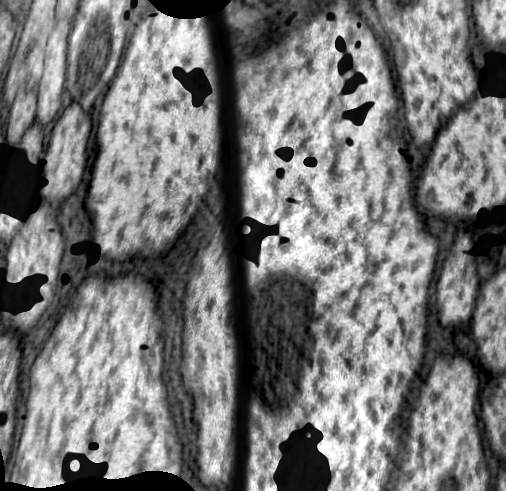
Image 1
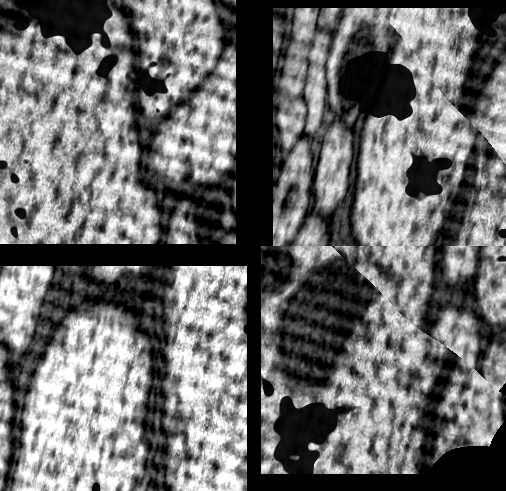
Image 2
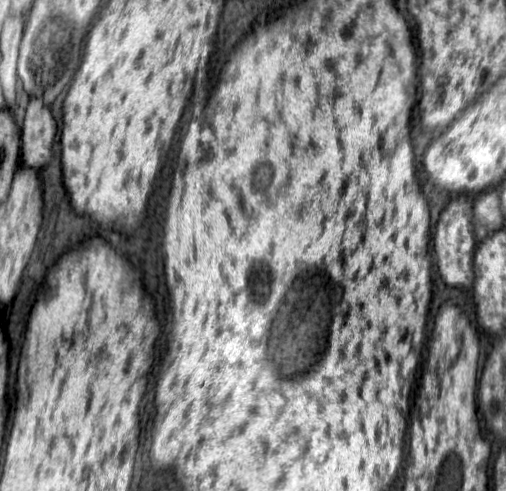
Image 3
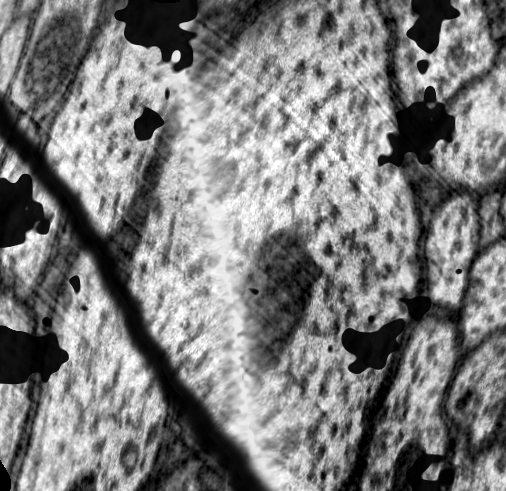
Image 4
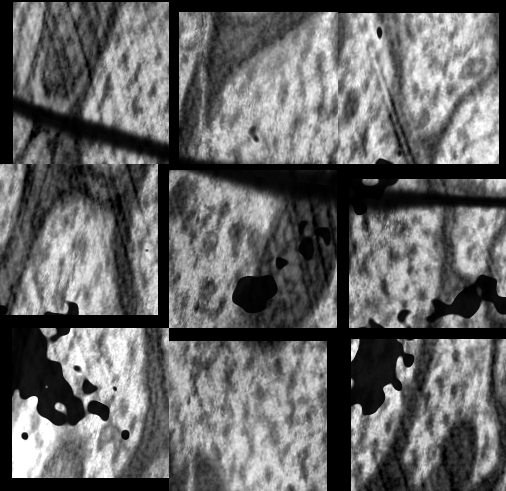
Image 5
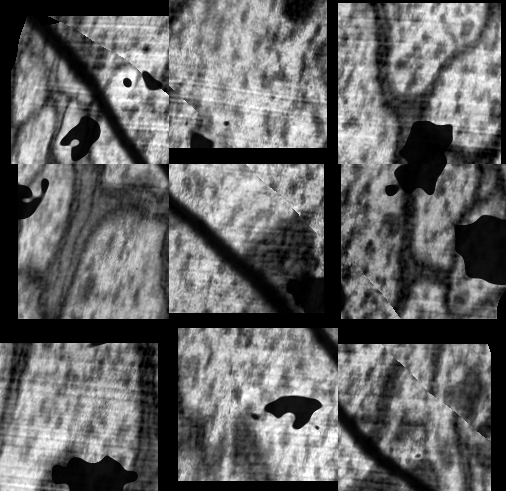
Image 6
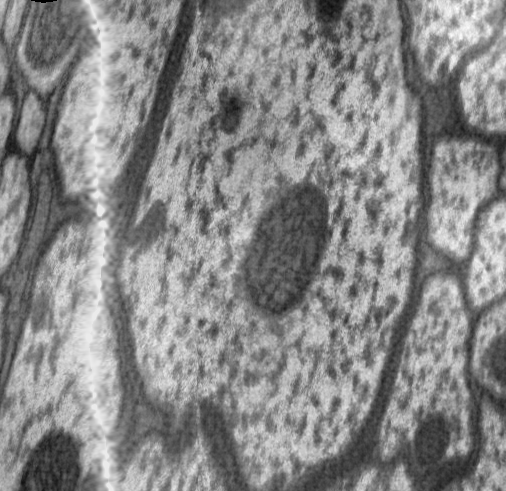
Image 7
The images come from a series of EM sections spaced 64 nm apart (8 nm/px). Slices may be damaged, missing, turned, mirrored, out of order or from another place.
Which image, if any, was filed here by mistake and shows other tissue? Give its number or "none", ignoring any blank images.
none

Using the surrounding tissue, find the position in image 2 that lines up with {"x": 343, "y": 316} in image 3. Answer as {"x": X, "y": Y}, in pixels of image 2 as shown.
{"x": 363, "y": 307}

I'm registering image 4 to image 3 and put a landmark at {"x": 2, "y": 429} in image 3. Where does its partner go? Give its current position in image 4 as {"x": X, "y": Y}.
{"x": 29, "y": 415}

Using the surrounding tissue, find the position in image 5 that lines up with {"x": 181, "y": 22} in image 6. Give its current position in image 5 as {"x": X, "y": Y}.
{"x": 218, "y": 81}

